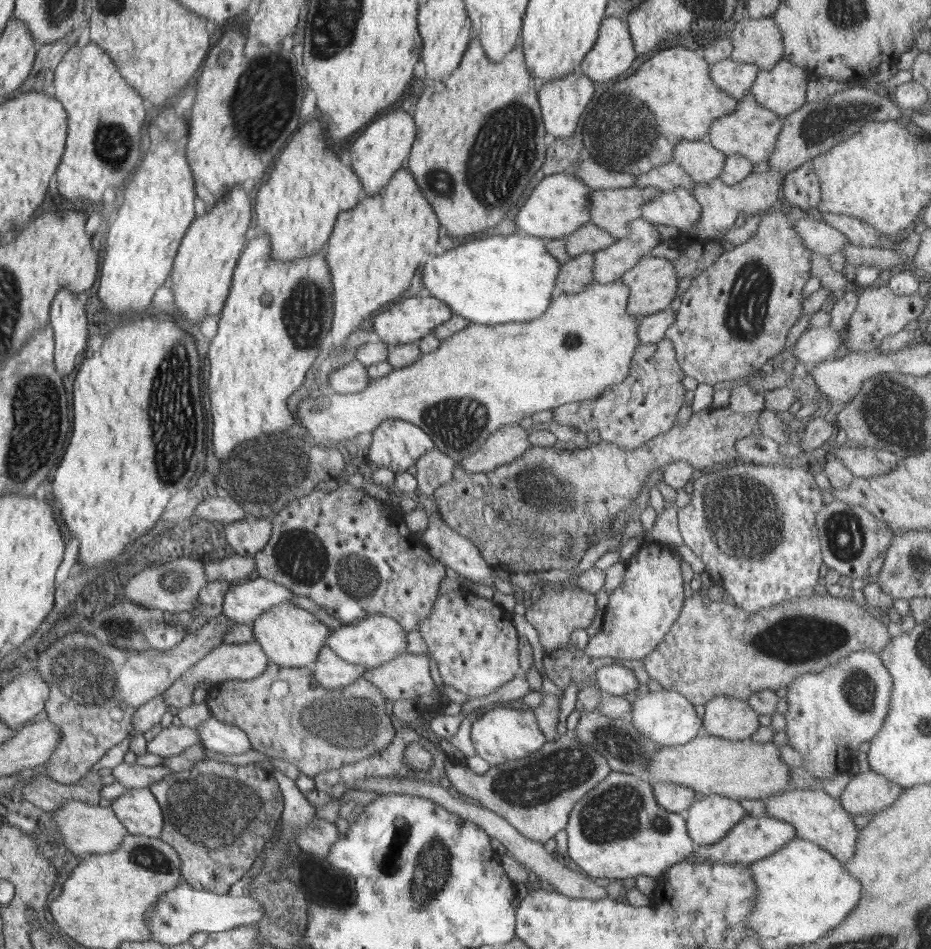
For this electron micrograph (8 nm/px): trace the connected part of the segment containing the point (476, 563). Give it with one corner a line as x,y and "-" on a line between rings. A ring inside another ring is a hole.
419,488
411,496
418,502
419,507
429,515
430,525
424,533
423,543
430,548
430,554
434,554
442,564
454,570
454,575
458,577
467,578
477,583
490,583
492,579
495,579
494,568
486,563
486,560
480,555
480,550
471,542
470,538
456,532
448,522
437,521
436,518
440,514
434,497
424,496
419,492

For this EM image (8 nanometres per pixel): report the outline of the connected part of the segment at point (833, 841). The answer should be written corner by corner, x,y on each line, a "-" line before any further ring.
801,785
789,788
782,794
770,796
765,802
768,805
766,816
790,823
795,828
796,838
816,844
843,864
854,857
861,829
856,827
854,817
845,811
837,797
825,790

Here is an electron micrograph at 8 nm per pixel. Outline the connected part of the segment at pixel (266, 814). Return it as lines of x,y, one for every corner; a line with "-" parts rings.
214,759
199,760
194,767
170,775
165,780
149,786
150,791
159,802
165,825
159,839
170,844
181,857
181,873
186,876
194,888
214,888
213,892
227,894
238,880
254,868
254,860
262,856
278,820
284,812
284,794
273,771
258,768
253,763
236,766

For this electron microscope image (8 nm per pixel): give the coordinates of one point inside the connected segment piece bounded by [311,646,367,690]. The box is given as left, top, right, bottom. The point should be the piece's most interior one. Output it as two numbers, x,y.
330,671

